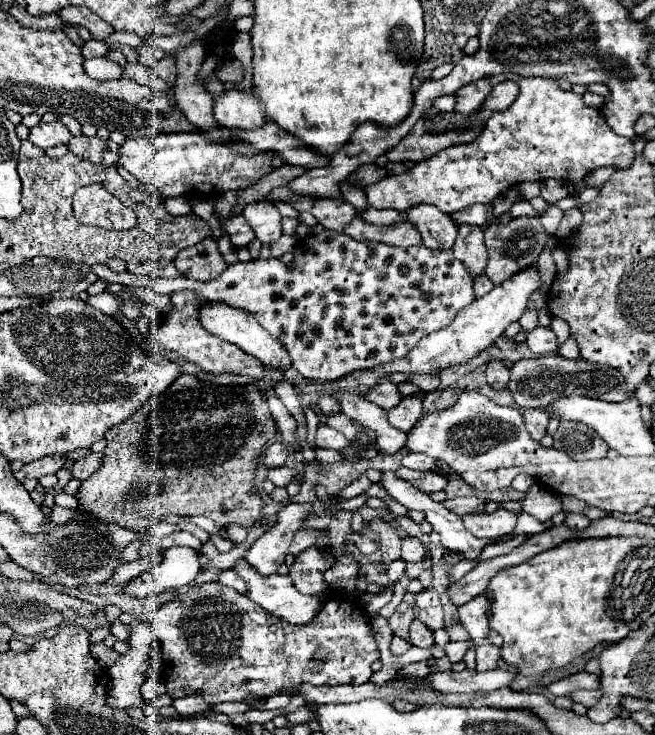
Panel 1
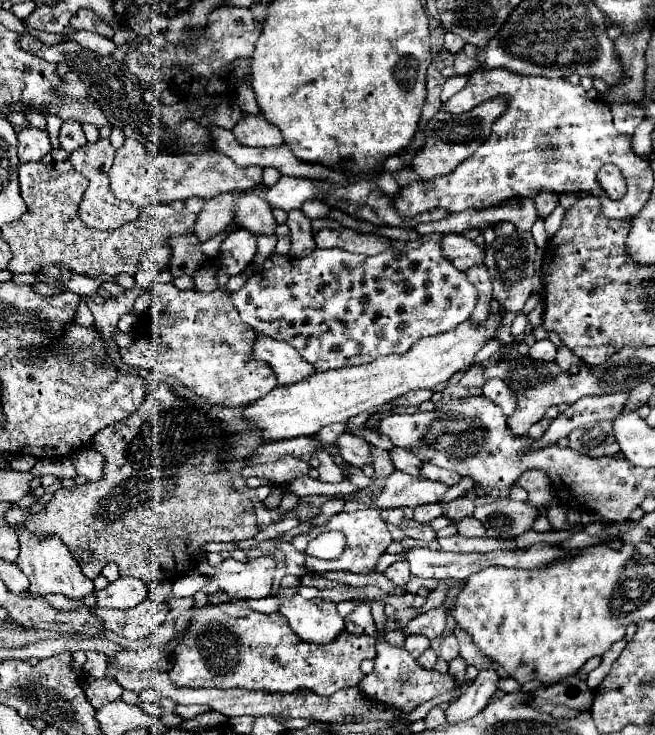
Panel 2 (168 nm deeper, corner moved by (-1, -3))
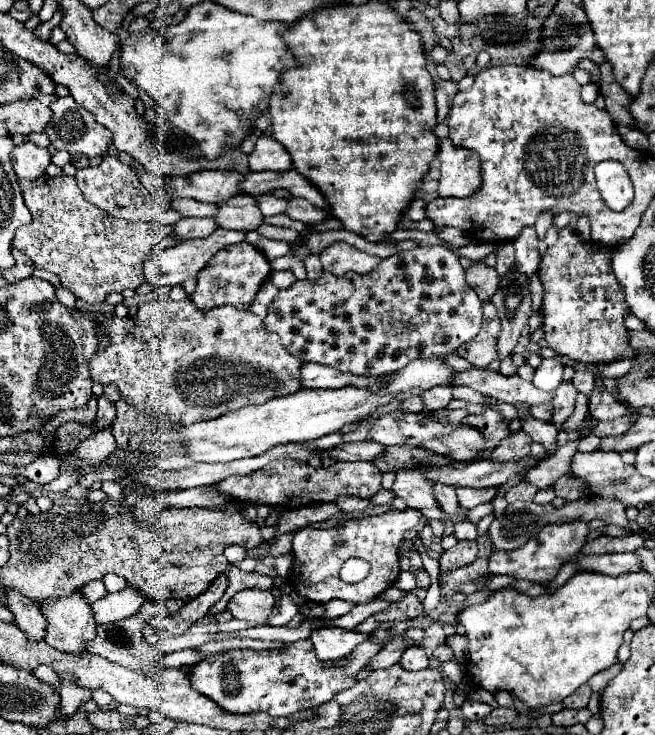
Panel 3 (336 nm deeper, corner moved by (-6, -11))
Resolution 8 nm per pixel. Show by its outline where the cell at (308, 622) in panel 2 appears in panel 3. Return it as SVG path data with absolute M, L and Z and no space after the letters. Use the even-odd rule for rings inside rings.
M320 627L312 631L310 641L314 645L318 659L334 661L348 655L348 651L352 651L352 647L356 647L358 643L366 641L366 635L356 631L346 631L340 627Z

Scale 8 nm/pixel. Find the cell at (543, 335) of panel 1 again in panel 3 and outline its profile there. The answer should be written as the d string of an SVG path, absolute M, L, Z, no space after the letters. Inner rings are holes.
M544 359L540 367L534 371L532 383L542 391L556 391L556 387L562 383L562 363L556 359Z

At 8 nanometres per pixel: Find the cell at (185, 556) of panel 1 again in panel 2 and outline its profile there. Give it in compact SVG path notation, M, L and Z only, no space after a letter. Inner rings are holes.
M119 577L117 581L109 583L105 589L95 591L97 597L95 607L105 609L131 609L139 605L147 597L147 585L135 577Z

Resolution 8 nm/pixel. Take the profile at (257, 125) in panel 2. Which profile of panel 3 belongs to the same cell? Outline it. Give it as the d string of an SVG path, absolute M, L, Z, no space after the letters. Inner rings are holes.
M262 135L256 141L254 151L248 155L250 171L288 171L292 159L288 151L270 135Z

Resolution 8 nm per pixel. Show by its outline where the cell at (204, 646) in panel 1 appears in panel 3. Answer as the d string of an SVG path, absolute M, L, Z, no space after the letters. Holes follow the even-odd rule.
M310 639L284 643L280 649L228 649L196 663L190 671L190 685L202 695L214 699L222 709L232 713L264 711L272 717L294 715L302 709L314 709L334 699L336 693L350 689L358 683L356 675L368 667L370 659L378 655L382 645L364 641L350 655L346 663L320 661L312 651Z

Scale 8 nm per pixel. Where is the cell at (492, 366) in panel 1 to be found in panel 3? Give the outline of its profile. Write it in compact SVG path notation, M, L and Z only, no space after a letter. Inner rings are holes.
M518 403L516 411L518 411L518 421L522 425L522 431L528 433L532 437L532 441L544 443L546 449L552 449L552 445L556 443L558 429L552 427L550 423L546 423L546 421L540 421L540 419L532 417L528 403Z

